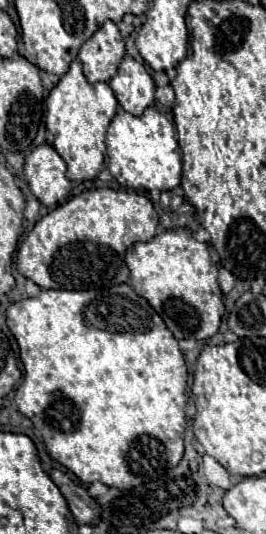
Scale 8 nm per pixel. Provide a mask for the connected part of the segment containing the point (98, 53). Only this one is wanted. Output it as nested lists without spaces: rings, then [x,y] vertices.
[[[106,21],[82,47],[78,59],[88,83],[108,83],[124,57],[124,41],[116,23]]]

